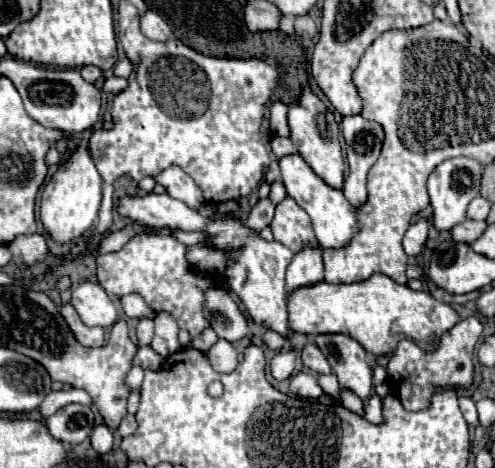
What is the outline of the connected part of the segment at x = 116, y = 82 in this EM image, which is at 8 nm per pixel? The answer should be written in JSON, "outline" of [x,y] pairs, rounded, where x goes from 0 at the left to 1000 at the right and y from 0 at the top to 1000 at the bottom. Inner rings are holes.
{"outline":[[[220,165],[208,182],[208,194],[228,199],[228,203],[240,203],[253,190],[257,190],[257,169],[244,169],[244,165]]]}

